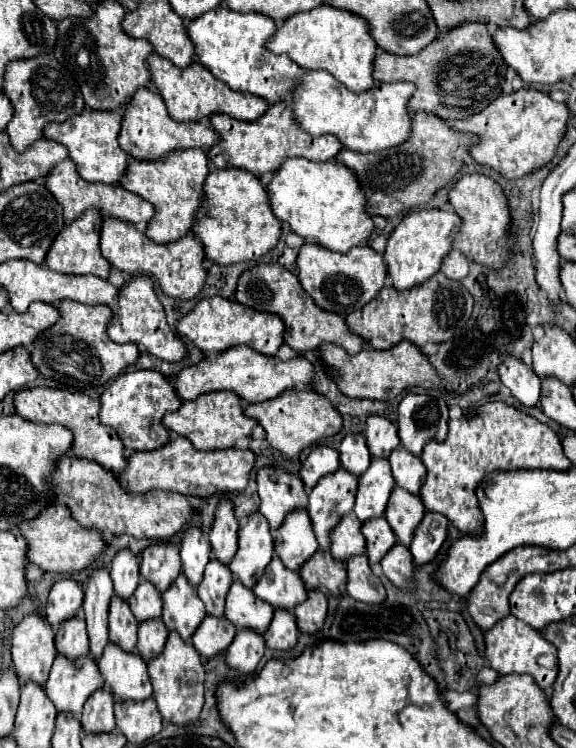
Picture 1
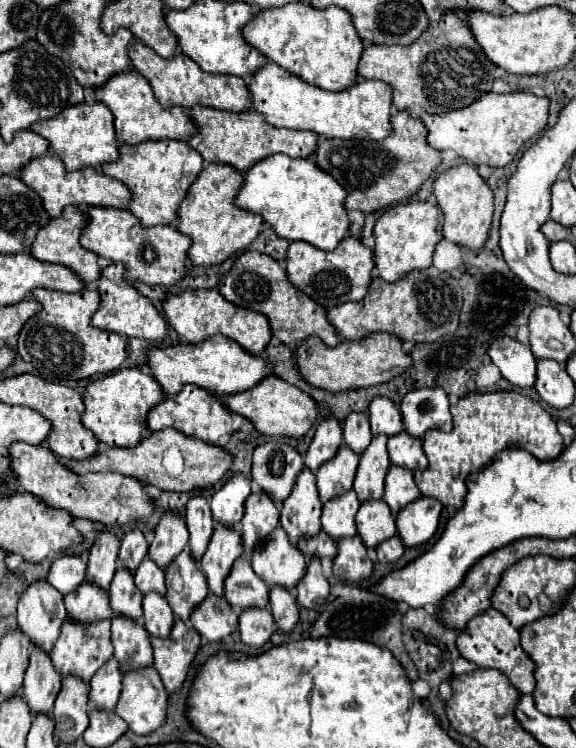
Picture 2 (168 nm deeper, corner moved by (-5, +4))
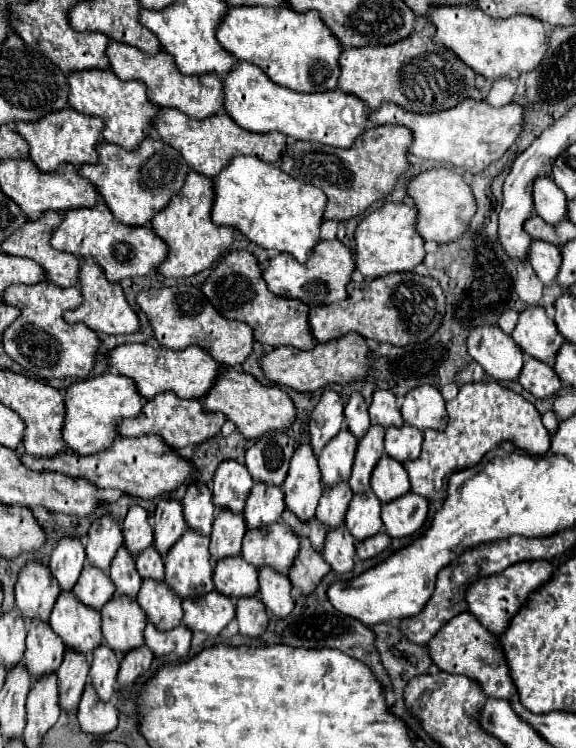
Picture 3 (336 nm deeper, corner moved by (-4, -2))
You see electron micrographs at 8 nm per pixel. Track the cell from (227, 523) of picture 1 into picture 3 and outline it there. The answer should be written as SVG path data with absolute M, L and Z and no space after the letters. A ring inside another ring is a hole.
M236 460L222 462L212 482L214 506L218 510L230 510L240 514L252 486L254 486L254 480L248 474L244 464L238 464Z

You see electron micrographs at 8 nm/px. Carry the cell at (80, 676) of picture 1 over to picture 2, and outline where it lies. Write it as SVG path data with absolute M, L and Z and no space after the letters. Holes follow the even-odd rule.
M65 618L61 624L59 638L51 650L51 660L61 670L61 674L63 676L75 674L83 682L89 682L93 678L95 670L99 670L99 666L103 666L103 662L107 662L107 658L111 658L111 656L113 656L113 644L111 644L109 620L85 624L85 622L75 622L71 618Z

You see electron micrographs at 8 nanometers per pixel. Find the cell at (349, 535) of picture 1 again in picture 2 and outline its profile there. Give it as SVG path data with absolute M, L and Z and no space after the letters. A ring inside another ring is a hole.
M349 490L345 494L339 494L337 498L331 498L323 504L321 524L327 534L331 534L333 540L343 536L355 536L355 514L359 510L359 500L355 490Z

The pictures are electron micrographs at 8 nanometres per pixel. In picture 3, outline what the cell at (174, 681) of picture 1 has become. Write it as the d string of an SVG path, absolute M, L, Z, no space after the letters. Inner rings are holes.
M150 622L146 626L144 632L146 638L146 646L156 654L156 656L166 656L166 654L174 654L178 658L188 656L190 650L190 642L192 642L192 632L186 626L176 626L174 630L168 632L158 632Z

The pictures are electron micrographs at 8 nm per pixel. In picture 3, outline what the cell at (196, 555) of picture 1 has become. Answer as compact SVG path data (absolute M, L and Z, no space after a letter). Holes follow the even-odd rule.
M192 482L186 490L182 506L188 528L208 536L214 522L214 504L212 504L210 488L202 482Z

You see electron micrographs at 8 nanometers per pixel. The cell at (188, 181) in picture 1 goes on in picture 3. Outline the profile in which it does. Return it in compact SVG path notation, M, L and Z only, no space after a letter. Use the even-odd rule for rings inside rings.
M148 138L138 150L132 152L126 152L116 144L100 142L98 154L100 162L82 166L80 174L98 188L116 220L128 226L150 226L150 220L162 212L166 204L170 204L172 196L178 194L190 172L190 166L180 152L170 148L170 144L162 142L160 138Z

